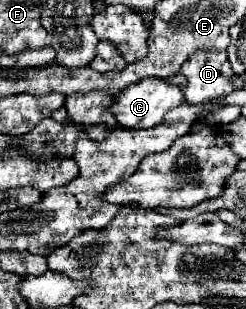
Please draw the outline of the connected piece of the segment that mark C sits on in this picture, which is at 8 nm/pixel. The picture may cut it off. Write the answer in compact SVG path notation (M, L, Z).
M143 79L143 83L135 83L125 87L111 105L111 113L115 115L117 123L125 129L151 129L163 121L163 115L177 107L183 101L183 91L175 85L165 83L163 79Z

